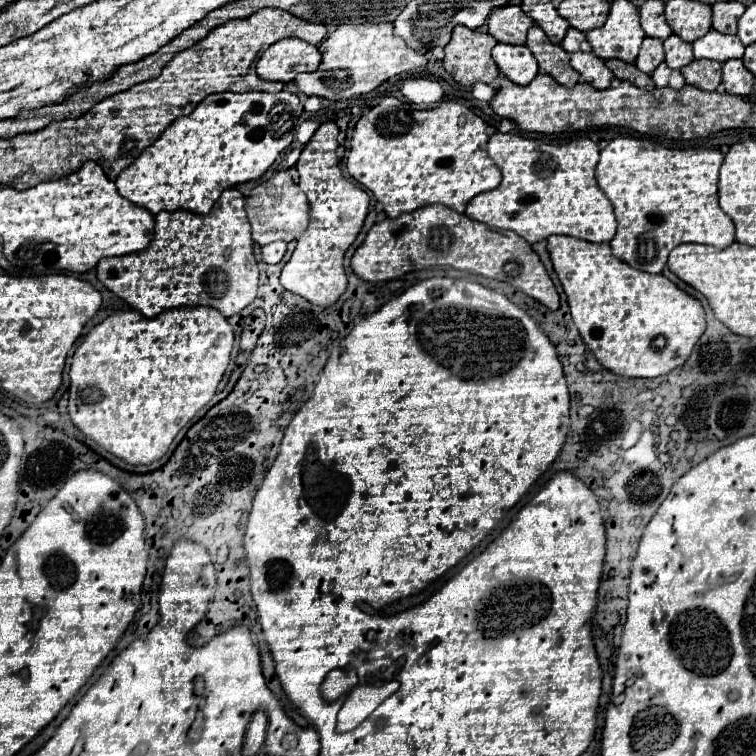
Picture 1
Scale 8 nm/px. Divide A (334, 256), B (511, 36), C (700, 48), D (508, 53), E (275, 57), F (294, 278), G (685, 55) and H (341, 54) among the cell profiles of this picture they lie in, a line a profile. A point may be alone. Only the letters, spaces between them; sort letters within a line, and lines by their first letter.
A F
B
C
D
E
G
H

